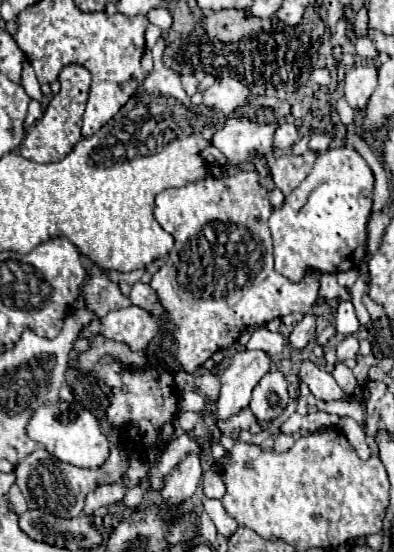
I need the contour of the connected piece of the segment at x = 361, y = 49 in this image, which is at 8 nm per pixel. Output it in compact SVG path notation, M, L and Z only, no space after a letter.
M348 25L348 39L356 45L356 53L360 57L378 57L378 51L376 51L374 43L370 39L366 39L366 37L356 37L352 33L352 25Z

